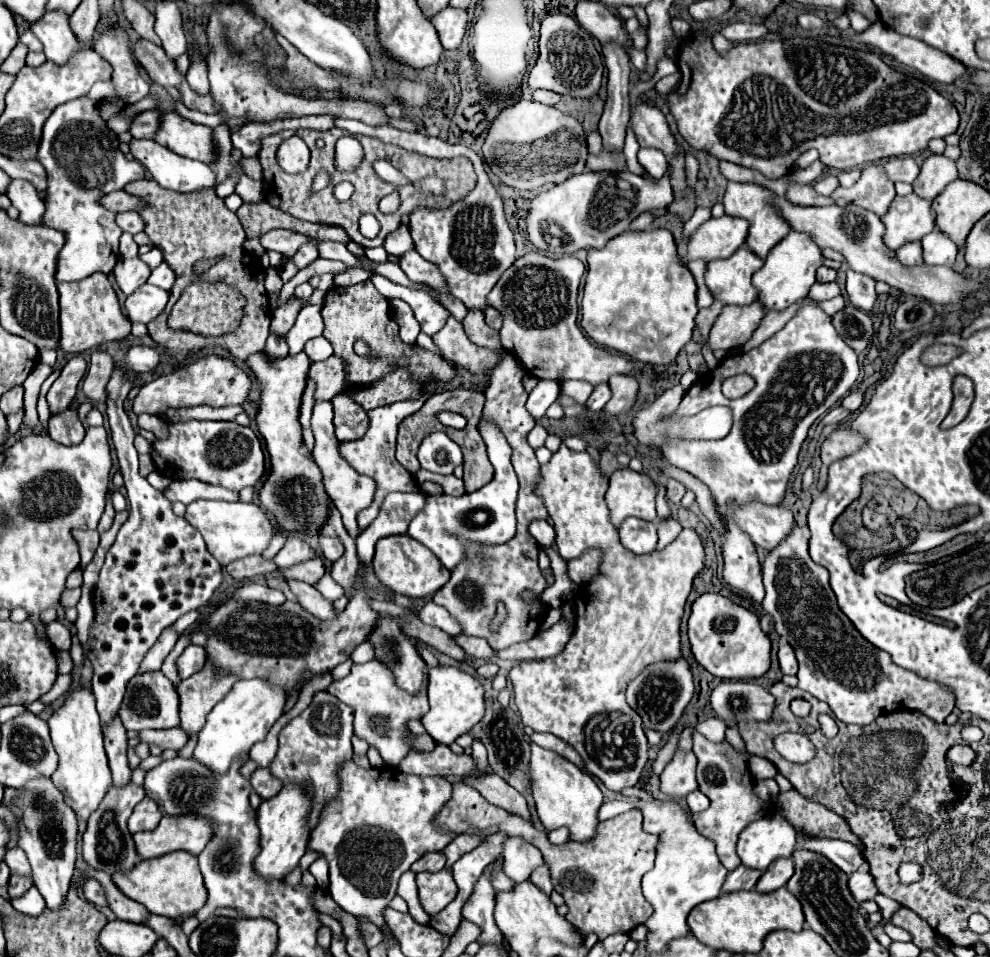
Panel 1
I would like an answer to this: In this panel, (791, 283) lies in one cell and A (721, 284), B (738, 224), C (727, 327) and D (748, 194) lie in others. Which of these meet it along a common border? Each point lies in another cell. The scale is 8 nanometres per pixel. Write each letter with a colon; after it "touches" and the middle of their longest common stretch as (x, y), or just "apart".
A: touches (753, 283)
B: apart
C: touches (763, 304)
D: touches (776, 243)

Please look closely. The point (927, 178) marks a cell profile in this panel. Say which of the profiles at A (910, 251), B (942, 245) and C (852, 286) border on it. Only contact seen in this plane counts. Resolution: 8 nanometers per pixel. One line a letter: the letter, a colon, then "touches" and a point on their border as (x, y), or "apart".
A: apart
B: apart
C: apart

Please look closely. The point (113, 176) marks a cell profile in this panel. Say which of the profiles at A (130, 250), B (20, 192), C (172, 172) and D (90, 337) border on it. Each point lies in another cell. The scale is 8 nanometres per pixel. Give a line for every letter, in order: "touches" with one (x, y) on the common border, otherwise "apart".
A: touches (118, 246)
B: touches (44, 208)
C: touches (139, 163)
D: touches (84, 277)

